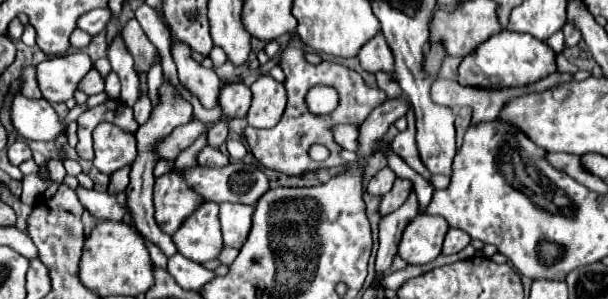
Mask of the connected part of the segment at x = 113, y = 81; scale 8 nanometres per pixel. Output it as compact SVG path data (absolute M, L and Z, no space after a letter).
M111 71L107 75L107 79L105 79L105 91L107 91L107 95L119 99L119 77L117 77L115 71Z

